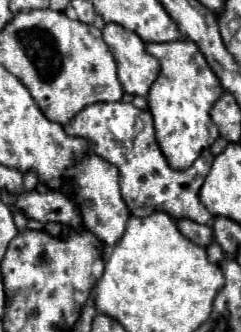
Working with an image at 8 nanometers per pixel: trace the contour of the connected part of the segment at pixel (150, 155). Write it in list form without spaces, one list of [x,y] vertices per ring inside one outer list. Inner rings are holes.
[[[96,102],[78,112],[78,116],[64,126],[64,132],[68,136],[80,136],[88,140],[90,152],[102,156],[110,164],[114,164],[120,170],[120,188],[122,198],[126,200],[126,206],[130,208],[132,216],[150,216],[156,210],[168,212],[176,218],[190,218],[198,224],[212,226],[214,216],[206,210],[206,206],[200,202],[198,192],[210,172],[210,166],[214,162],[214,156],[210,150],[204,150],[200,158],[186,170],[172,170],[162,156],[156,134],[154,134],[154,120],[148,110],[138,110],[134,104],[126,102]],[[142,116],[144,128],[136,134],[136,118]]]

